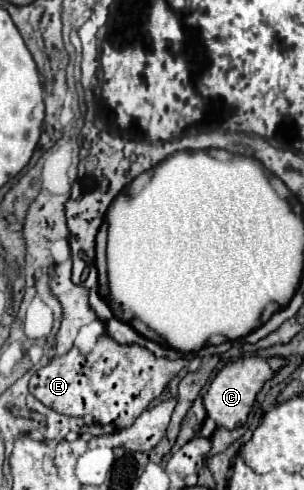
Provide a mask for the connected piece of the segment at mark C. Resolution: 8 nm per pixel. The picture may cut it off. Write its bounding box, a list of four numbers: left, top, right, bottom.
[204,357,274,429]

